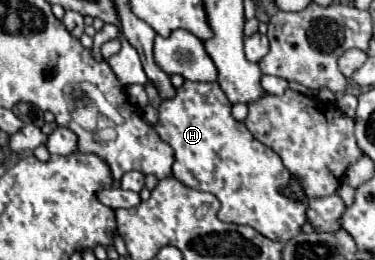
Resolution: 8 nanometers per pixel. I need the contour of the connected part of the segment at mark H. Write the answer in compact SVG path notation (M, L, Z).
M184 81L184 85L176 89L176 97L170 101L162 101L158 109L158 135L174 149L174 177L192 189L216 195L216 199L222 205L218 211L220 221L250 225L264 237L280 243L290 241L302 231L302 225L308 223L308 203L304 199L304 193L302 199L292 199L282 193L292 173L284 167L276 151L256 141L246 129L246 125L230 115L232 103L228 101L228 97L224 97L224 91L218 83Z

